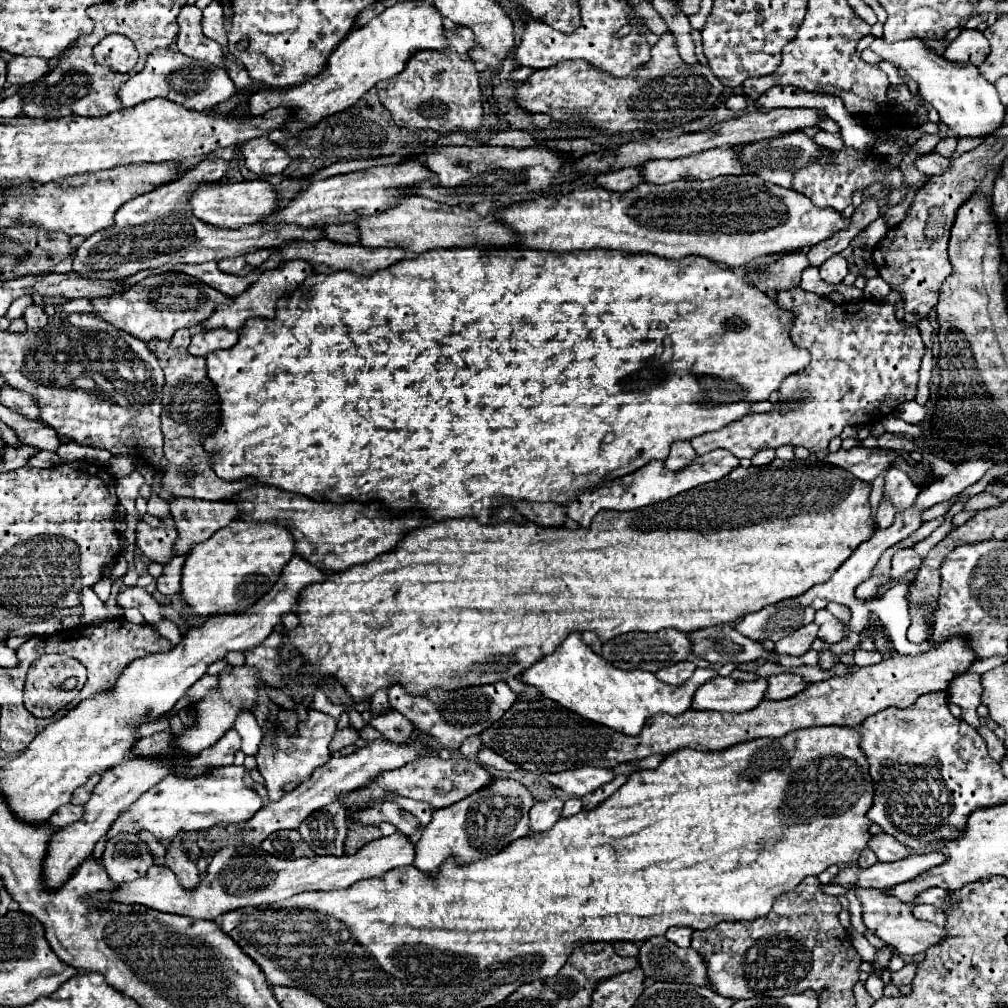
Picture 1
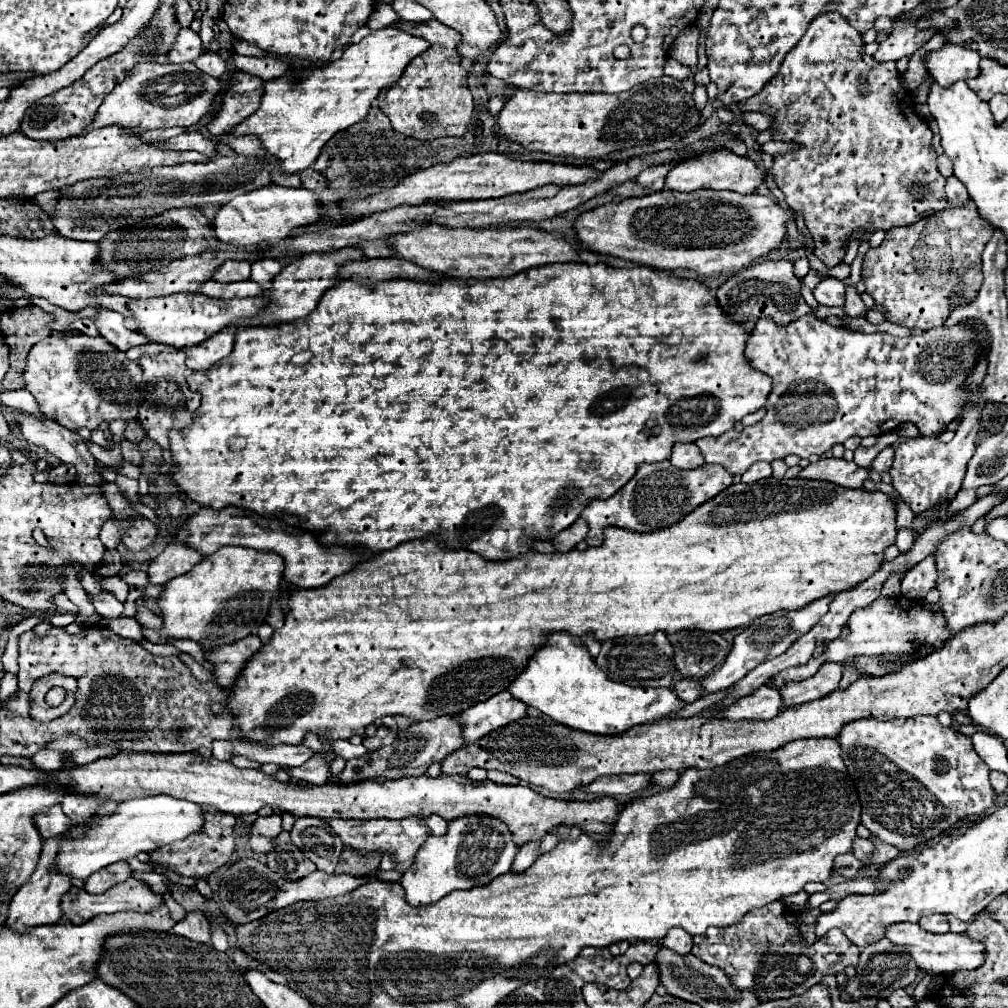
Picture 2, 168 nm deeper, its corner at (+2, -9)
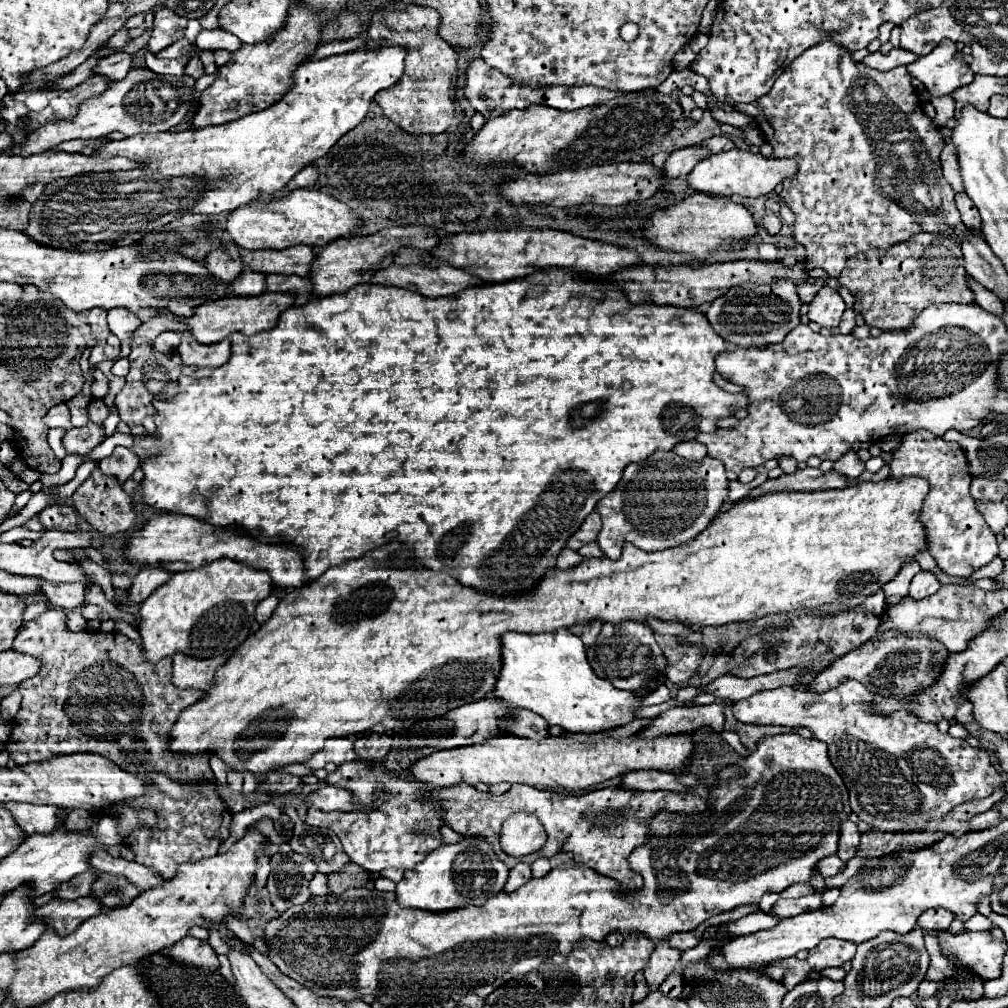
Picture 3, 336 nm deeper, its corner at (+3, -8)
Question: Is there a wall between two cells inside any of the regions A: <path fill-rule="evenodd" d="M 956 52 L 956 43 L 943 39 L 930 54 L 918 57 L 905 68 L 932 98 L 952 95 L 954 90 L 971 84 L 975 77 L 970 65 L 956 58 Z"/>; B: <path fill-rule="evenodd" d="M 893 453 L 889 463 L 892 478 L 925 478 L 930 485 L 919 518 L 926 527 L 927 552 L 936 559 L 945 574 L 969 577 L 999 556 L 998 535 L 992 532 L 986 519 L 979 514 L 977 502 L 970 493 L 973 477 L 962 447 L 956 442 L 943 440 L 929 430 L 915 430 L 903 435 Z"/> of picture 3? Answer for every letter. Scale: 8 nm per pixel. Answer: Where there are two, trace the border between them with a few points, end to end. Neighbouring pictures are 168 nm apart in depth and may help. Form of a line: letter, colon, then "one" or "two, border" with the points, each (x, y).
A: one
B: one

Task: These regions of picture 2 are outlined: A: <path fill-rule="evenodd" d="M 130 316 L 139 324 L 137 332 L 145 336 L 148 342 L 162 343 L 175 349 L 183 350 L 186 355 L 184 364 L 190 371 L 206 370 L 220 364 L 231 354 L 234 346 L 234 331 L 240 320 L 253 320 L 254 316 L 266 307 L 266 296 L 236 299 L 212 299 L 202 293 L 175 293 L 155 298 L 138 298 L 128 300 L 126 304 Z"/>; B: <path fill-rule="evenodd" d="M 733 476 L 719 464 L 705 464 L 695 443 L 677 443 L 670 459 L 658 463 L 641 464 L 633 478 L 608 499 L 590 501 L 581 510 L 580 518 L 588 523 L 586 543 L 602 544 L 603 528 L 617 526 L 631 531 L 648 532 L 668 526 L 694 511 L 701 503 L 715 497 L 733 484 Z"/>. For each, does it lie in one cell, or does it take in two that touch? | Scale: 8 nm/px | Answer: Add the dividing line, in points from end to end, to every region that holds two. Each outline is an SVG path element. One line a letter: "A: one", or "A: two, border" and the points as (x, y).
A: two, border (232, 329), (224, 327), (202, 341), (185, 345), (181, 349)
B: two, border (667, 460), (678, 469), (697, 468), (706, 464)

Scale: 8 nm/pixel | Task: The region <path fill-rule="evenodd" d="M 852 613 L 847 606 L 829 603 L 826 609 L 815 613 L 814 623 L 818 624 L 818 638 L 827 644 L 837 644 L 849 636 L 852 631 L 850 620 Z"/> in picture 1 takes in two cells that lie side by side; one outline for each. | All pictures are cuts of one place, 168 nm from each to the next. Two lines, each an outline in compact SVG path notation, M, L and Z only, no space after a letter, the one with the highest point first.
M829 603L828 606L826 606L826 610L829 611L837 620L839 620L839 623L843 625L843 637L842 639L846 639L849 636L849 632L852 631L850 620L852 619L852 613L847 606L843 606L841 604L836 603Z
M826 609L818 610L815 613L814 623L818 624L818 638L827 644L837 644L841 642L843 635L843 625Z

